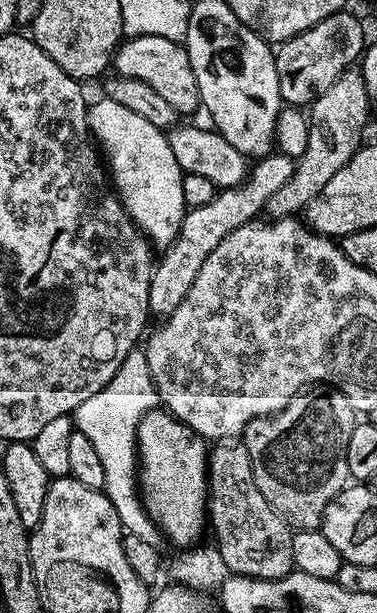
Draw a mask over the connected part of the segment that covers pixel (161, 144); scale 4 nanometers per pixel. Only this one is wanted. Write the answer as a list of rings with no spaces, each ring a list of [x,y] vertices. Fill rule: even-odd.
[[[108,98],[100,99],[88,105],[89,131],[103,153],[112,187],[120,196],[121,205],[125,207],[126,214],[137,223],[138,228],[144,232],[154,249],[170,248],[179,234],[181,219],[185,216],[187,209],[183,198],[183,173],[179,162],[175,162],[175,154],[171,154],[168,135],[162,129],[151,126],[147,118],[139,118],[139,114],[127,110],[127,106],[119,106],[119,102]]]

